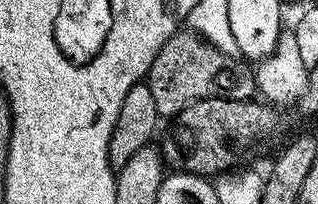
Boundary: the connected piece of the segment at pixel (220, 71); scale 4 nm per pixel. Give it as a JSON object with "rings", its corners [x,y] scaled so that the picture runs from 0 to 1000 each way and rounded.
{"rings":[[[575,142],[547,162],[503,240],[469,338],[462,412],[484,471],[497,569],[513,583],[557,569],[597,495],[686,471],[701,412],[720,417],[723,451],[752,456],[752,441],[789,436],[802,397],[792,343],[770,333],[767,304],[739,314],[720,275],[632,191],[629,167],[588,152]]]}

